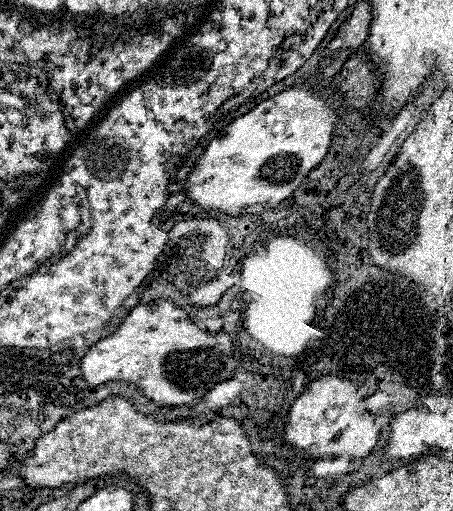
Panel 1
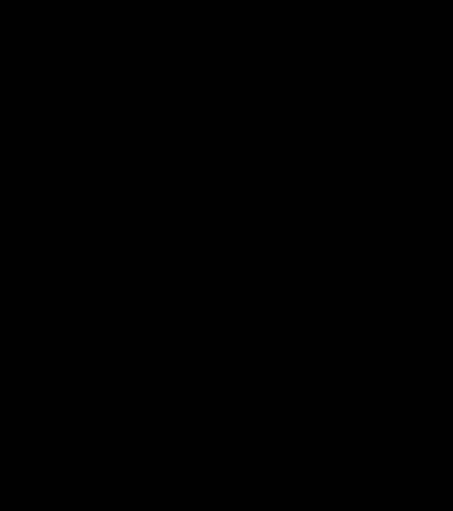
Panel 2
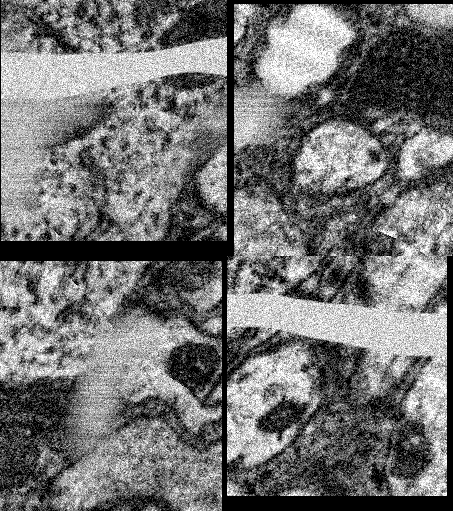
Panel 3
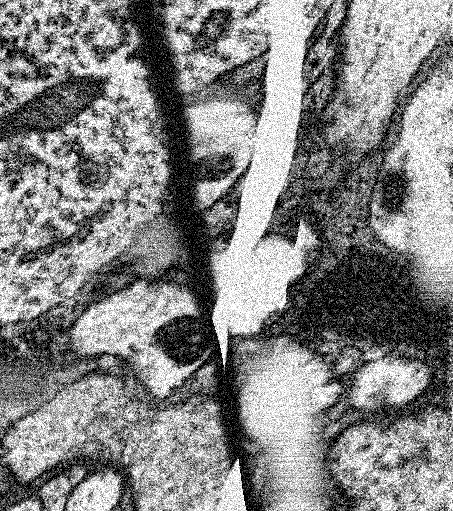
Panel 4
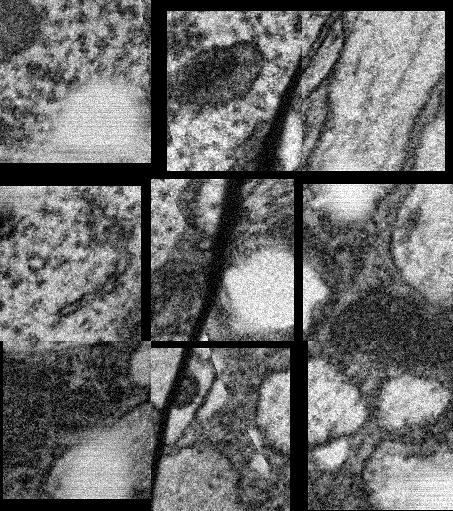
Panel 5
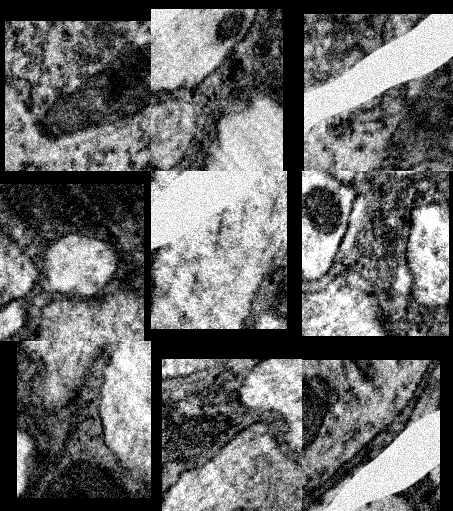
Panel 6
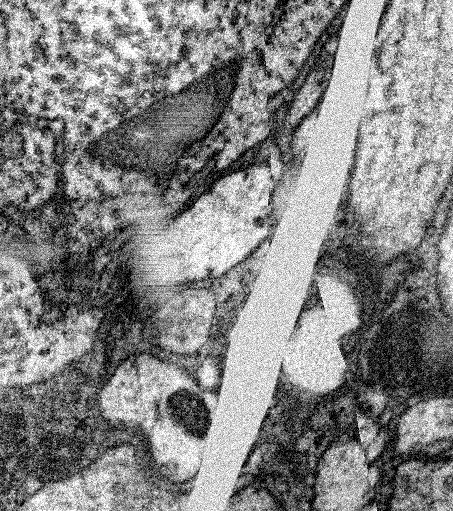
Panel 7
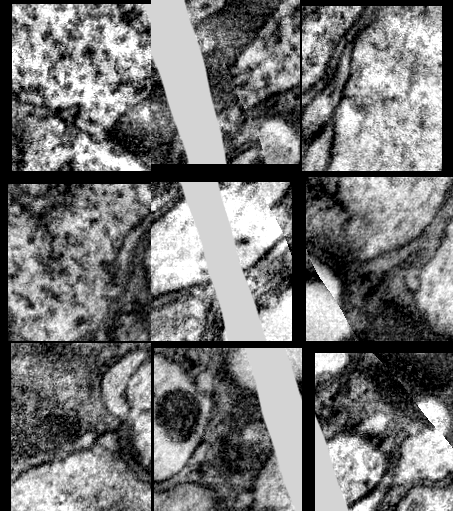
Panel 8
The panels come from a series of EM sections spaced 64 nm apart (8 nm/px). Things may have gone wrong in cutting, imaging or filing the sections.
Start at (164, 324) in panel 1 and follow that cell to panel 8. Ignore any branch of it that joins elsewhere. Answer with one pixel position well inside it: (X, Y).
(164, 419)

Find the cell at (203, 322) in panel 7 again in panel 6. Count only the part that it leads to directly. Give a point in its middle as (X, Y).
(163, 133)

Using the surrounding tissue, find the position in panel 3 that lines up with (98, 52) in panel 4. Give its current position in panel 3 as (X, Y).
(120, 41)

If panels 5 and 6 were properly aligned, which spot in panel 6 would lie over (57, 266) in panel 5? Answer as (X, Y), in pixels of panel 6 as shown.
(314, 67)

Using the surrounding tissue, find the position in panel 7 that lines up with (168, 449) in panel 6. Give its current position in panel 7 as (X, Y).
(30, 459)

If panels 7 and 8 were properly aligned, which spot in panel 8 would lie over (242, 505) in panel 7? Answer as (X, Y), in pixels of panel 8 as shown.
(190, 488)

